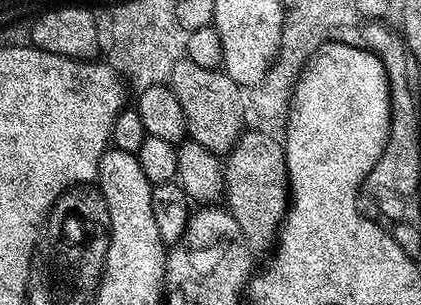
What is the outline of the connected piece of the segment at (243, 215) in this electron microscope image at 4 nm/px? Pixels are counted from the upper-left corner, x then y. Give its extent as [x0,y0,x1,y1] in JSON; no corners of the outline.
[223,129,288,251]

